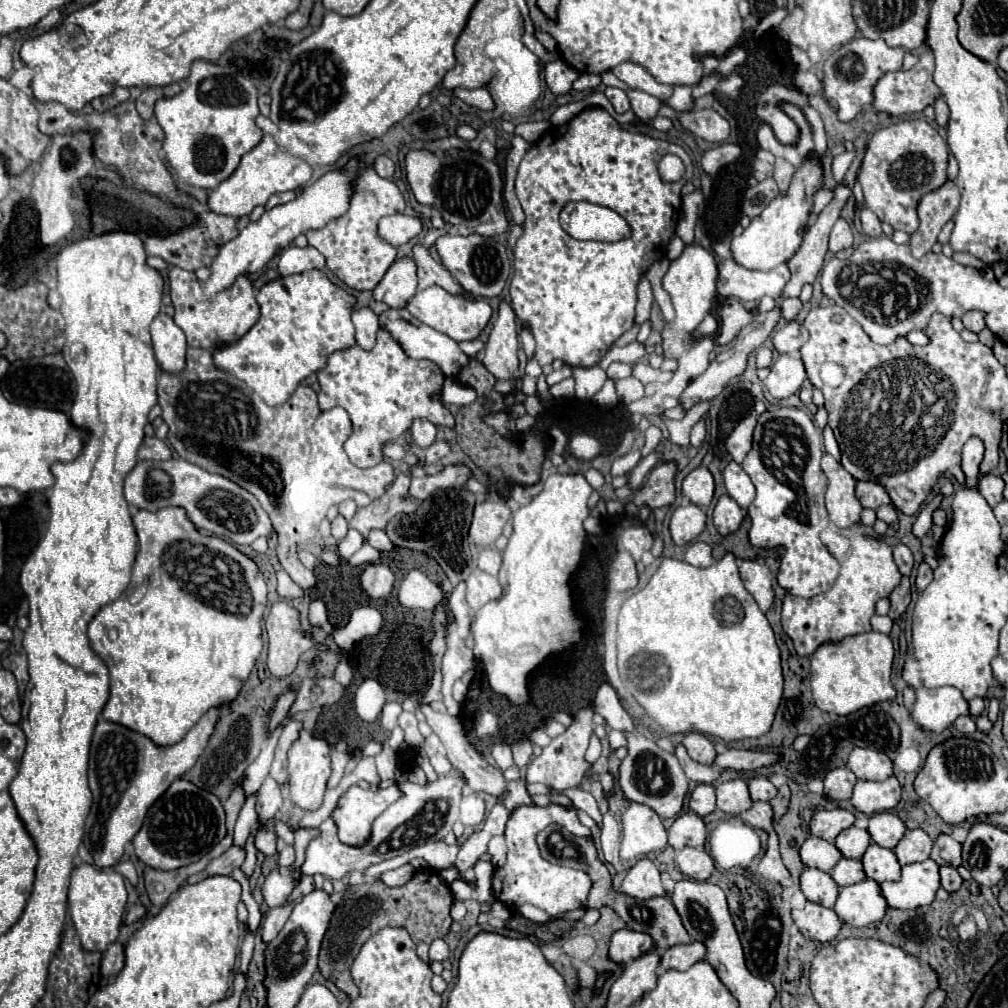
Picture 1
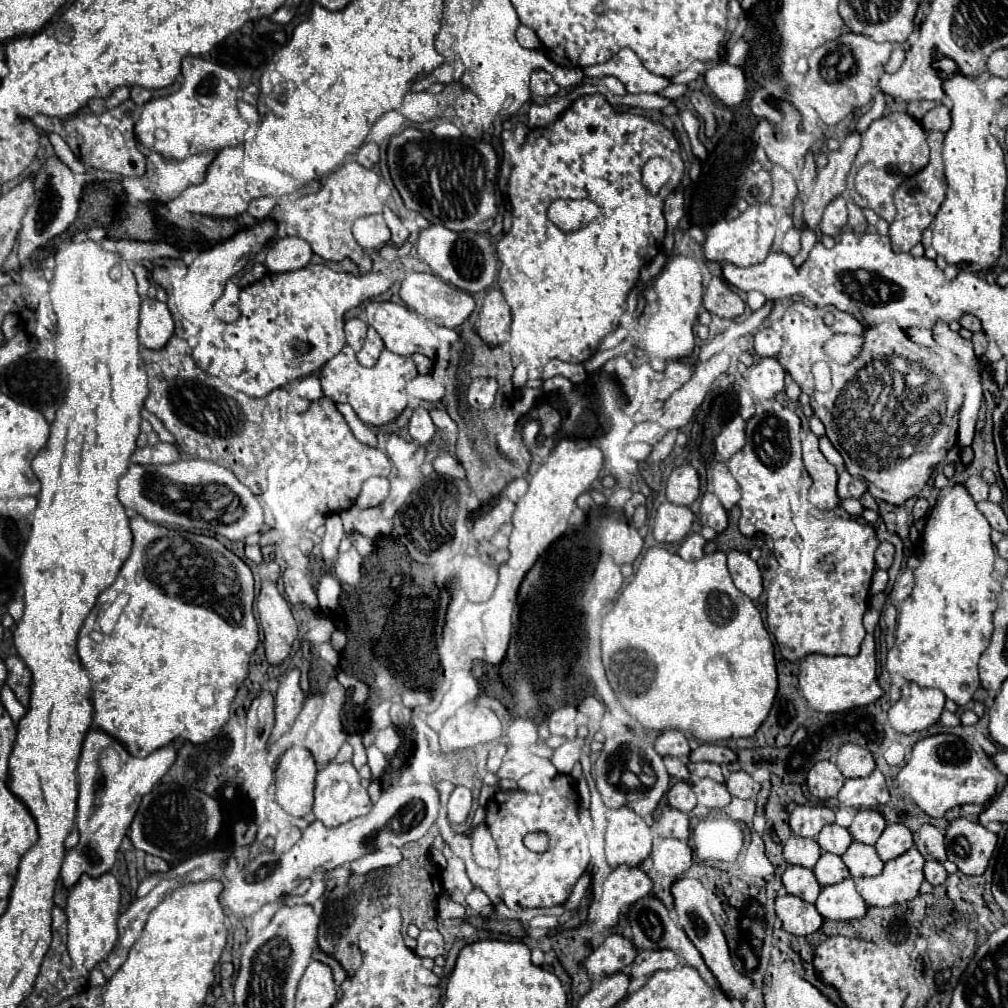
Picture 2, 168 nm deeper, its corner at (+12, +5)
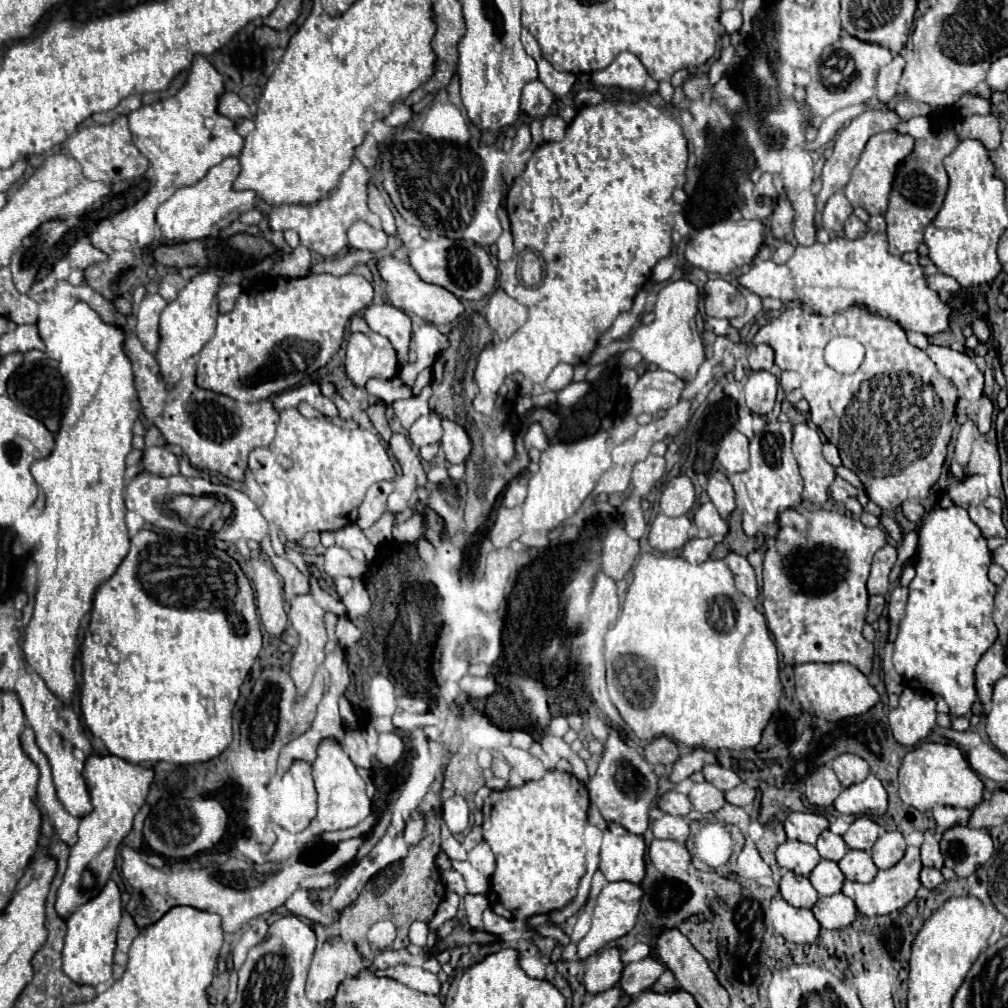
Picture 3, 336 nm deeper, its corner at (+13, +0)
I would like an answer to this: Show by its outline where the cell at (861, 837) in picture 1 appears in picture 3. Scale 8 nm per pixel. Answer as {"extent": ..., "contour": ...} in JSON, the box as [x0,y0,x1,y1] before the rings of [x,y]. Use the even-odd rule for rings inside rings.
{"extent":[816,830,848,862],"contour":[[[826,830],[826,832],[822,832],[822,834],[818,836],[816,850],[818,850],[818,854],[820,854],[822,860],[838,862],[838,860],[842,860],[842,856],[846,854],[848,848],[846,848],[846,844],[842,842],[840,836],[836,836],[836,834],[832,834],[830,830]]]}

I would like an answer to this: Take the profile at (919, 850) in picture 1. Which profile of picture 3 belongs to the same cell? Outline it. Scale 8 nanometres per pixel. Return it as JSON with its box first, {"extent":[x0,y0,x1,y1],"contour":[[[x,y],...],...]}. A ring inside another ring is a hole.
{"extent":[870,832,906,868],"contour":[[[882,832],[874,848],[870,850],[870,858],[876,868],[890,868],[898,860],[902,860],[904,852],[906,852],[906,844],[900,832]]]}

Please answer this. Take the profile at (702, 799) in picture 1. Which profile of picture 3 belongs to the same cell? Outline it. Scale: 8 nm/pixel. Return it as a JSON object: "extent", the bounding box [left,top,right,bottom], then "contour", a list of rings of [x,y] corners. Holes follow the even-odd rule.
{"extent":[658,790,690,818],"contour":[[[670,790],[670,792],[666,792],[666,794],[662,794],[658,798],[658,810],[662,814],[684,818],[690,812],[690,802],[688,802],[688,798],[684,794]]]}

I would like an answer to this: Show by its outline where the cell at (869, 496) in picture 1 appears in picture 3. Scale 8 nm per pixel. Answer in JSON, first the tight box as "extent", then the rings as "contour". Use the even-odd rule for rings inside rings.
{"extent":[830,476,858,502],"contour":[[[836,476],[836,480],[834,480],[832,486],[830,486],[830,496],[832,496],[836,502],[846,502],[848,498],[856,498],[856,496],[858,496],[858,488],[850,486],[848,482],[844,482],[842,478]]]}

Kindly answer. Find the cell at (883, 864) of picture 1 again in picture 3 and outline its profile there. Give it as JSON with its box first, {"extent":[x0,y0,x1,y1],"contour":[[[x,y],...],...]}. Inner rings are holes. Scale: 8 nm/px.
{"extent":[838,850,876,882],"contour":[[[848,850],[838,866],[850,882],[870,882],[876,874],[876,866],[870,856],[860,850]]]}

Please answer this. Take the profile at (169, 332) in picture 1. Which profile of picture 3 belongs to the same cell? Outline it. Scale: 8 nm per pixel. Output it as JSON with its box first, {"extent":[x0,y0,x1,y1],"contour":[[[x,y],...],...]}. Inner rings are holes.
{"extent":[136,294,166,354],"contour":[[[146,294],[146,298],[136,308],[136,336],[150,354],[158,352],[162,340],[158,330],[158,318],[164,306],[166,302],[160,298],[160,294]]]}

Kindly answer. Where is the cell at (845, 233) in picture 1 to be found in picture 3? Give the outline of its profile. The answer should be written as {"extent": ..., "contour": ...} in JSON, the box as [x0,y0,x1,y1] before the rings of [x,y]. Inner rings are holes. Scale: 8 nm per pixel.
{"extent":[822,192,852,236],"contour":[[[842,192],[830,196],[830,200],[826,202],[824,210],[822,210],[822,224],[828,232],[840,236],[844,232],[844,222],[848,220],[848,216],[852,214],[852,206],[846,200],[846,196]]]}

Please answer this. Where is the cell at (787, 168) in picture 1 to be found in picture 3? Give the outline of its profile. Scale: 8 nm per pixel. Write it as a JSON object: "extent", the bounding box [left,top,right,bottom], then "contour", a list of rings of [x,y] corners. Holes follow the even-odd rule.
{"extent":[770,194,794,238],"contour":[[[782,194],[778,198],[778,204],[770,216],[770,232],[776,238],[784,238],[792,230],[792,220],[794,220],[794,208],[792,202]]]}

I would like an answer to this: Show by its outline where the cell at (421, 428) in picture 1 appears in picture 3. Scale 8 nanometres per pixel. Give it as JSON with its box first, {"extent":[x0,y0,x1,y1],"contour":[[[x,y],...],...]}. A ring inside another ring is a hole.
{"extent":[410,412,440,448],"contour":[[[430,412],[426,416],[420,416],[412,428],[410,428],[410,440],[416,448],[428,446],[428,444],[438,444],[440,442],[440,416]]]}

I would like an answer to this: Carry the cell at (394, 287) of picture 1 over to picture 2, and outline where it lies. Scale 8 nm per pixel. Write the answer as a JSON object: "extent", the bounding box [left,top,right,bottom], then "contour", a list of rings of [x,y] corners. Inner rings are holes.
{"extent":[193,263,391,397],"contour":[[[309,263],[307,267],[287,271],[287,273],[265,273],[259,281],[241,289],[239,301],[239,319],[233,323],[213,321],[211,325],[203,327],[197,335],[197,347],[193,349],[195,363],[209,375],[215,375],[229,383],[233,389],[247,393],[249,397],[265,397],[277,387],[283,387],[299,377],[305,377],[317,369],[321,369],[331,357],[335,357],[343,345],[343,323],[345,313],[357,307],[361,301],[379,297],[391,287],[391,281],[385,279],[381,273],[367,273],[367,275],[351,275],[351,273],[337,273],[325,265]]]}

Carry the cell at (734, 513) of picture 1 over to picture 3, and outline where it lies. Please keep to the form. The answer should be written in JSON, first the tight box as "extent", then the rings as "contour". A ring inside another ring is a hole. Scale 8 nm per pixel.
{"extent":[694,502,728,538],"contour":[[[704,502],[696,514],[694,514],[694,526],[696,526],[696,536],[698,538],[708,538],[708,536],[718,536],[722,538],[728,532],[726,522],[718,516],[716,508],[712,502]]]}

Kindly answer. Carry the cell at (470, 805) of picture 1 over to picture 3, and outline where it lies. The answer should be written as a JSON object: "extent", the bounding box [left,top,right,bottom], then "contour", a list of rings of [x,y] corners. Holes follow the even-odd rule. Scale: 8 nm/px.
{"extent":[442,796,470,834],"contour":[[[452,796],[450,800],[442,802],[442,814],[446,820],[446,826],[452,834],[460,834],[468,830],[470,824],[470,808],[462,796]]]}

